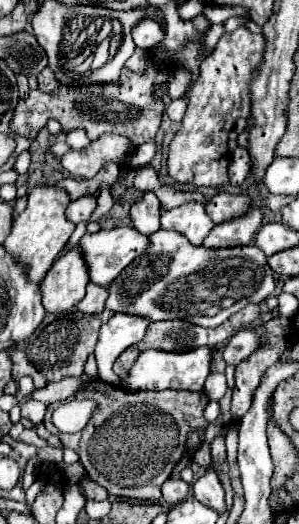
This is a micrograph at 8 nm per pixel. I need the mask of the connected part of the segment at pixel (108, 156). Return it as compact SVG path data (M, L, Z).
M105 133L97 141L93 141L91 147L87 149L81 149L81 151L69 149L61 157L61 167L71 177L91 179L97 175L97 171L103 167L105 161L121 163L131 151L133 149L125 137Z

